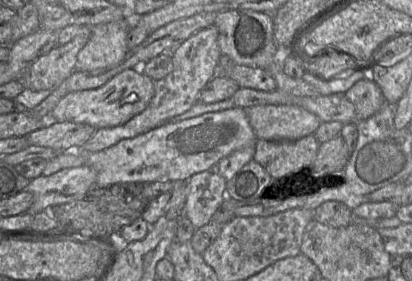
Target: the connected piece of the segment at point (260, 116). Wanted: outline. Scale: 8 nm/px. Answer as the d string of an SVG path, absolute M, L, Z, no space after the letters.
M257 105L246 109L256 139L297 140L314 134L322 121L295 105Z

